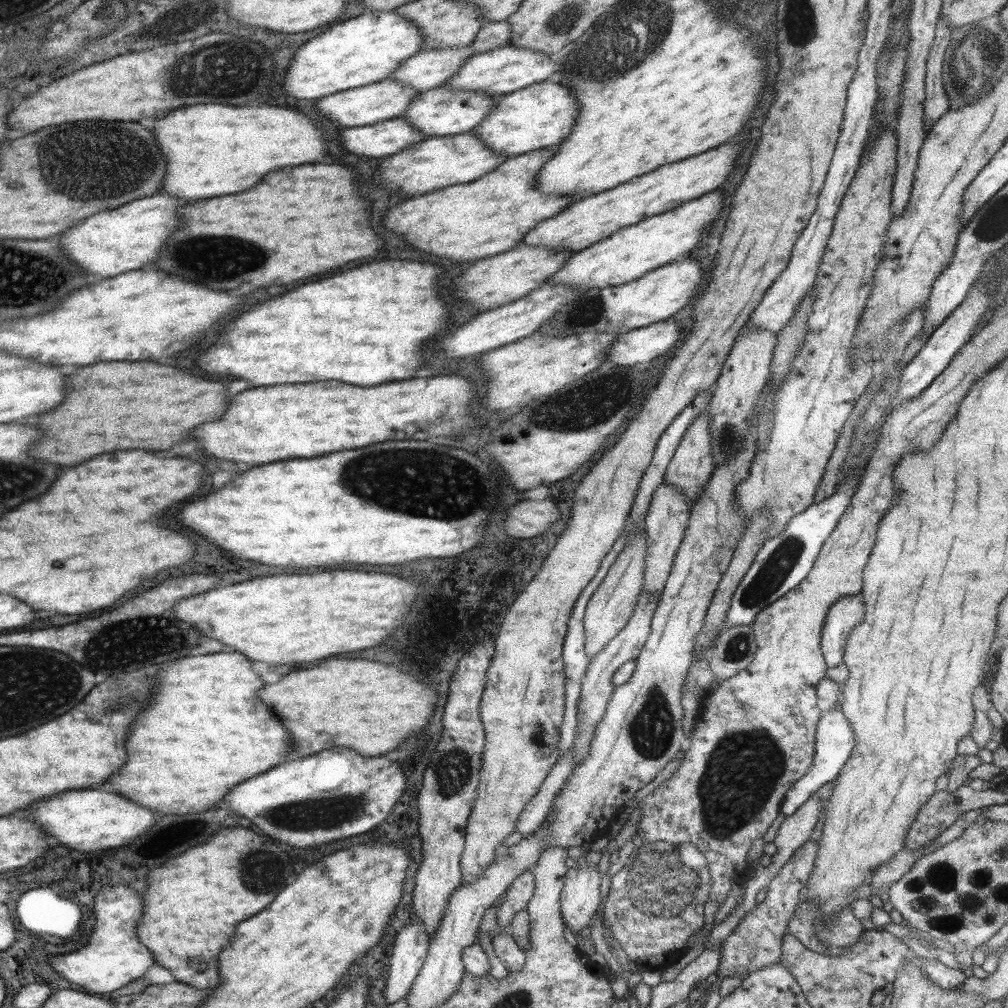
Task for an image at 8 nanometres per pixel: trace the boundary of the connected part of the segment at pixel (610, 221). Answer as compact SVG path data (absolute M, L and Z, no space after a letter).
M743 142L723 143L713 150L682 161L667 163L650 173L633 177L631 181L575 201L555 216L537 222L535 226L519 240L527 246L565 247L567 251L582 251L588 246L610 237L618 229L637 224L647 217L666 213L688 200L695 200L719 186L733 168L735 158L739 156Z

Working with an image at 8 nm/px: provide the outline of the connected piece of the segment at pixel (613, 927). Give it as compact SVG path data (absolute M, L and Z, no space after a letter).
M657 841L633 848L627 863L611 876L602 912L602 924L609 928L611 936L619 942L632 966L661 968L677 962L675 958L679 950L685 950L685 940L703 926L703 904L707 902L712 885L709 871L706 857L695 845L687 842L673 844Z

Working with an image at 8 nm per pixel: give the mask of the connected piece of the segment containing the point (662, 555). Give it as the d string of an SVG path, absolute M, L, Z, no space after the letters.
M661 482L653 496L650 498L649 509L643 518L645 523L645 534L647 536L646 548L646 574L643 577L642 592L662 592L663 586L670 574L671 566L674 564L675 552L678 550L679 544L683 541L683 536L686 534L687 522L690 520L690 505L685 499L685 496Z

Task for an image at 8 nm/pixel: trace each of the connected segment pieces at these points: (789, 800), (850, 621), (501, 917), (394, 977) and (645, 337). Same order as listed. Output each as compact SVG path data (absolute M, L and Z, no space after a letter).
M839 700L835 706L827 713L822 713L818 721L818 735L814 742L814 759L809 770L803 774L799 781L787 790L786 796L782 801L781 814L783 817L789 817L799 806L802 806L821 786L831 783L839 773L839 770L845 765L851 750L855 747L855 739L851 726L843 712Z
M860 592L855 596L843 596L835 600L830 610L827 610L819 646L822 647L826 666L831 670L835 670L835 666L843 666L846 638L850 636L855 626L862 622L864 610Z
M525 869L518 878L514 879L514 882L511 882L511 887L508 888L506 894L503 894L501 904L496 910L496 923L499 931L508 929L511 918L519 910L526 908L526 903L529 902L534 891L534 875L531 870Z
M411 915L409 922L399 930L395 938L397 940L391 947L389 970L383 989L387 1004L393 1004L406 996L423 966L428 946L428 936L423 922L419 922L417 916Z
M668 319L641 328L617 333L603 363L613 363L617 366L633 366L639 362L649 362L663 352L671 352L671 346L677 343L681 336L679 321Z

